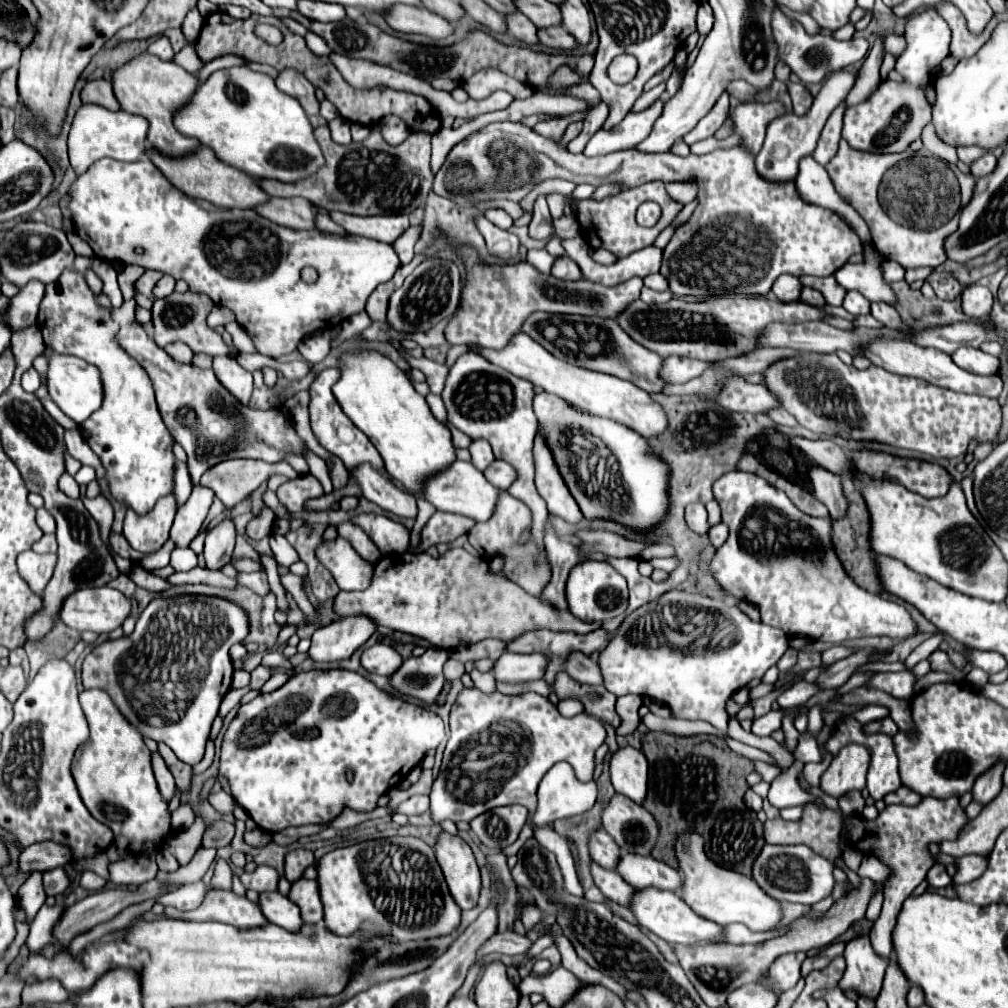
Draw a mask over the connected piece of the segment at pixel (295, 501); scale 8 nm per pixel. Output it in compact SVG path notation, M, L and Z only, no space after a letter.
M308 473L304 477L298 477L298 479L292 479L292 481L286 481L284 485L280 485L276 495L278 495L278 499L282 499L282 505L286 509L290 509L292 513L302 513L306 499L322 495L322 485L318 483L318 479L314 475Z

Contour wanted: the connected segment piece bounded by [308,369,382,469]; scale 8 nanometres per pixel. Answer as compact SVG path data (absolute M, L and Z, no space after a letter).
M324 369L316 375L316 379L312 381L308 389L312 431L324 449L328 449L330 453L342 459L346 469L354 469L354 465L360 465L362 461L370 461L372 465L378 465L382 469L382 459L378 457L378 451L374 449L374 445L370 445L370 441L366 441L366 437L358 429L354 429L354 425L350 425L350 419L342 413L336 397L332 395L332 385L340 379L340 373L342 373L340 369Z

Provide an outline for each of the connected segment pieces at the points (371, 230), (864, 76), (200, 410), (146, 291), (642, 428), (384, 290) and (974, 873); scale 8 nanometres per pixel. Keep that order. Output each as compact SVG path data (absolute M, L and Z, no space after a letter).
M330 213L330 217L342 225L348 233L378 239L384 243L394 243L408 227L408 215L376 215L376 217L358 217L348 213Z
M878 39L872 47L872 51L866 55L864 65L858 71L856 83L850 89L848 97L846 97L846 105L858 105L862 101L866 101L866 97L870 97L870 93L874 93L874 89L878 89L880 85L880 63L884 59L884 49L882 49L882 39Z
M136 299L124 301L122 307L110 309L112 319L120 325L120 331L116 335L120 347L130 353L132 359L136 359L144 371L148 373L150 381L154 383L156 403L160 409L160 415L176 439L188 455L188 469L192 475L192 495L186 501L184 507L178 509L174 525L172 525L172 539L176 541L176 547L186 547L200 531L214 493L206 487L200 487L198 481L206 469L212 465L226 461L226 459L262 459L268 463L280 463L286 455L302 455L306 451L306 443L298 437L290 421L284 417L282 411L258 411L248 405L242 405L216 377L214 369L200 369L192 363L180 363L172 359L162 347L158 347L144 331L142 325L134 319L136 313Z
M144 271L144 275L136 281L136 291L152 299L152 297L154 297L154 295L152 295L152 289L154 289L154 285L158 283L160 277L162 277L162 273L158 273L158 271Z
M518 333L518 337L514 337L514 341L510 341L508 349L500 349L500 351L480 349L478 353L482 353L490 363L542 387L546 393L554 393L554 395L562 397L564 401L568 401L588 413L620 421L622 425L640 433L644 439L654 439L668 429L668 417L666 417L662 405L652 401L652 397L646 391L638 389L630 381L610 377L604 373L578 369L566 361L558 361L554 355L550 355L540 343L536 343L526 333Z
M414 257L414 259L410 261L410 265L402 265L402 267L394 273L394 277L392 277L390 281L378 285L378 287L372 291L372 295L370 295L368 301L366 301L366 313L370 315L372 321L380 321L380 323L382 323L382 321L386 319L386 301L388 301L390 293L396 291L396 289L402 285L402 281L414 271L414 267L416 267L422 259L424 259L424 257Z
M964 855L956 859L956 875L954 881L956 883L968 883L970 879L974 881L980 873L986 871L988 859L984 855Z

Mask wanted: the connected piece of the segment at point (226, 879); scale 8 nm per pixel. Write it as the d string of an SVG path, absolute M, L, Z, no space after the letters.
M224 859L216 861L216 871L210 889L232 889L232 871Z

